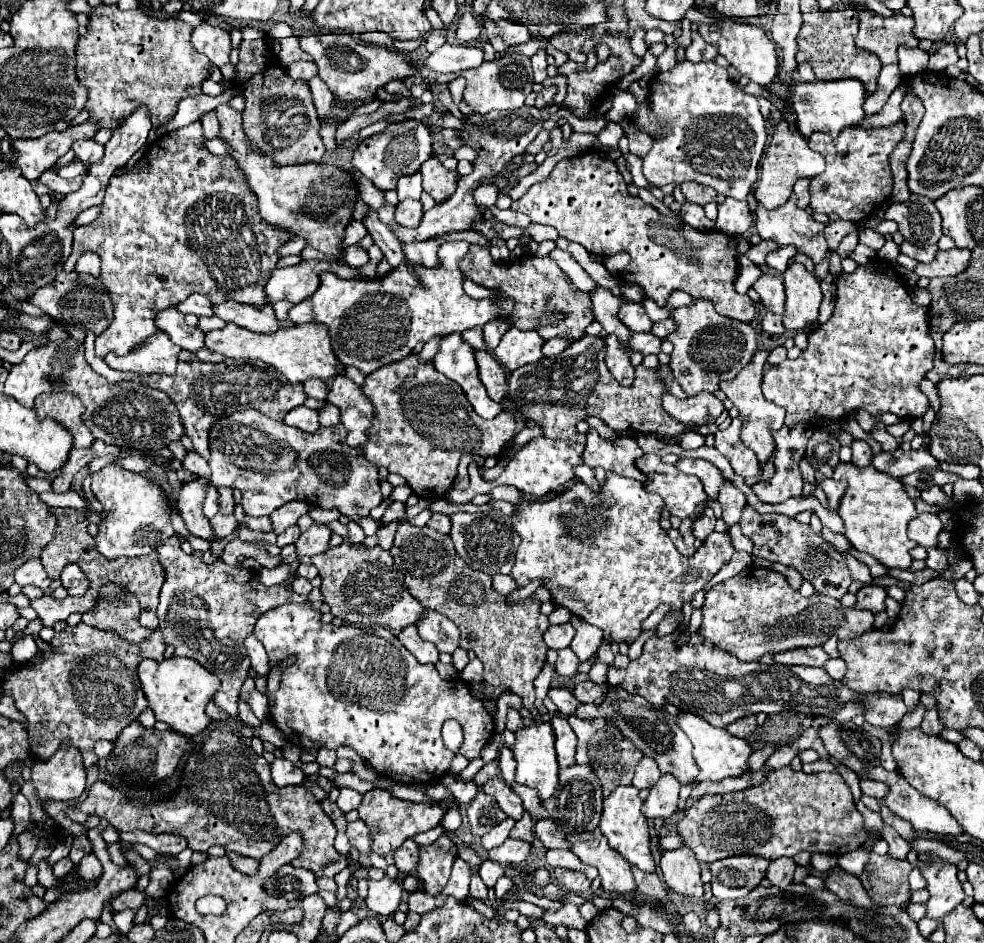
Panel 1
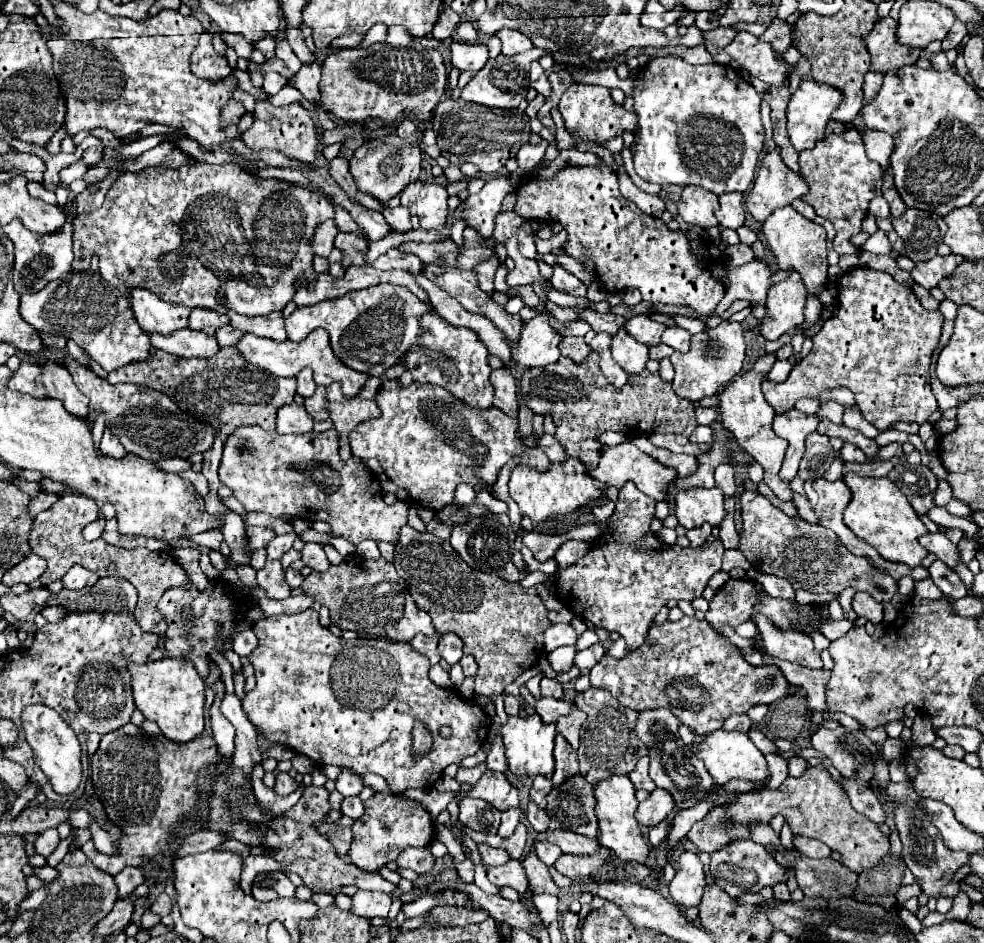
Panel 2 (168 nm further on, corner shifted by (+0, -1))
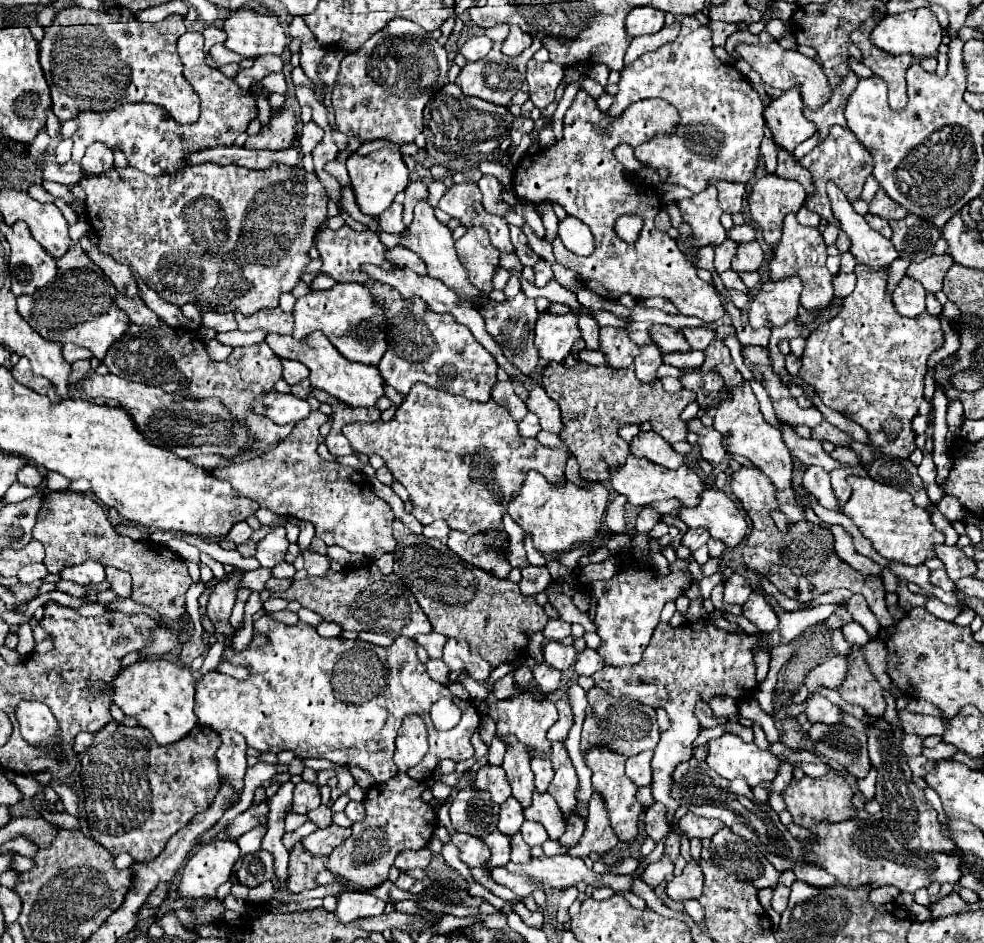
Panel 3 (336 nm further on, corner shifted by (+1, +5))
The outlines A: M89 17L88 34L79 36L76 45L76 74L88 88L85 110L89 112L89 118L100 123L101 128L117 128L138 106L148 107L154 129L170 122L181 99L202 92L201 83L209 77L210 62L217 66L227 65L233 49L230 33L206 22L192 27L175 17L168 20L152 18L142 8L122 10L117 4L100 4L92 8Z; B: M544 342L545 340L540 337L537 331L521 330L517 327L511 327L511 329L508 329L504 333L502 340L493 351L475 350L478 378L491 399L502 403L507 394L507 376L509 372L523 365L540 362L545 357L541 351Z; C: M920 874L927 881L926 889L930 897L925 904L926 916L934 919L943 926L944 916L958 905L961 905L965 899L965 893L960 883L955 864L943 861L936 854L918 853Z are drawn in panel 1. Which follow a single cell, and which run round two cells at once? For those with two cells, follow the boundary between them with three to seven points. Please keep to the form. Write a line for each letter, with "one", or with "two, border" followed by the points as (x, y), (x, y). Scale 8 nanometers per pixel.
A: two, border (193, 27), (190, 33), (191, 44), (210, 61)
B: two, border (491, 352), (490, 354), (508, 372)
C: one

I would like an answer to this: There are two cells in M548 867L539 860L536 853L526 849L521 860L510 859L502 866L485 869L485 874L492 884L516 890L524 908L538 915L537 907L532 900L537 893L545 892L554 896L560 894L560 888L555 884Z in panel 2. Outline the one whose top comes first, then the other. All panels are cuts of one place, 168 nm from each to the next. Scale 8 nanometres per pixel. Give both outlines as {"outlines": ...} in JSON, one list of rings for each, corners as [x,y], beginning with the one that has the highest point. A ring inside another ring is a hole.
{"outlines":[[[[526,849],[526,853],[519,862],[524,866],[531,888],[536,893],[553,894],[558,896],[560,888],[555,884],[548,867],[539,860],[536,853],[532,850]]],[[[510,859],[502,866],[485,869],[485,871],[492,884],[516,890],[520,895],[520,901],[524,908],[527,908],[530,913],[538,915],[537,907],[532,900],[537,893],[531,888],[524,866],[519,860]]]]}

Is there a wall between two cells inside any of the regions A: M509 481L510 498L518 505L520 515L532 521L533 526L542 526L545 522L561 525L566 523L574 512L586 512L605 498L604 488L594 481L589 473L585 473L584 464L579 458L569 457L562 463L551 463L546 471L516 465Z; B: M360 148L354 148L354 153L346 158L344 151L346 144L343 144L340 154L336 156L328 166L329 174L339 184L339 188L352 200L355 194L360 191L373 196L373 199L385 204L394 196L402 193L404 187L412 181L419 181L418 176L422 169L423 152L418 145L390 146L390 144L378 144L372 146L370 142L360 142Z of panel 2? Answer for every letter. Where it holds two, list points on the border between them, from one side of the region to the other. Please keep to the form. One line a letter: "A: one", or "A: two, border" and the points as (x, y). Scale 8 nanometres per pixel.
A: one
B: two, border (348, 158), (348, 170), (358, 190)

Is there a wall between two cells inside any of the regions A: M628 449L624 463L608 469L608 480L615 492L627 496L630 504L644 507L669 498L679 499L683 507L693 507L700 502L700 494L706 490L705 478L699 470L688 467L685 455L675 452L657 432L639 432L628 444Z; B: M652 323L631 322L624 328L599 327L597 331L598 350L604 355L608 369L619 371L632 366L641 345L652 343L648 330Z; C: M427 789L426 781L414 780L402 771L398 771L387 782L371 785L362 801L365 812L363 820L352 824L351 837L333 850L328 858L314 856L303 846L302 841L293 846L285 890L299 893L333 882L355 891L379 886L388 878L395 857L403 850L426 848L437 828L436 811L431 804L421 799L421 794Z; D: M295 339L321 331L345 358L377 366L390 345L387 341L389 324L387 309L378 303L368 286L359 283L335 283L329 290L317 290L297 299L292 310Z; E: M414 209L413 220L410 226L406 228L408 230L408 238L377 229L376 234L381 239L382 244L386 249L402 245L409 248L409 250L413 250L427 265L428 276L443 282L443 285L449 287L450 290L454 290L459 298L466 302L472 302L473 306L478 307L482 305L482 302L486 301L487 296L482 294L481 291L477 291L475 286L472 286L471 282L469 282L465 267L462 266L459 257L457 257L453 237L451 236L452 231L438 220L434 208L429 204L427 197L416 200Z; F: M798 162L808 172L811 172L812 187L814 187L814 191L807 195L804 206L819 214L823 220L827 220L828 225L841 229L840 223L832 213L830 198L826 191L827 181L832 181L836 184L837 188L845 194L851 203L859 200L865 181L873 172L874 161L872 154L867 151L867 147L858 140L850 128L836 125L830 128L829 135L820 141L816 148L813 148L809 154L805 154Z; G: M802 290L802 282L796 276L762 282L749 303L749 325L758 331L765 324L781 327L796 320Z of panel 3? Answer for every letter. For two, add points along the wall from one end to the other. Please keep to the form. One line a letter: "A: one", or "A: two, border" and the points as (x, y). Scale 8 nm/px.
A: two, border (629, 451), (669, 468), (685, 465)
B: two, border (624, 328), (626, 334), (639, 347)
C: two, border (326, 858), (326, 865), (334, 873), (344, 877), (349, 883), (349, 887)
D: one
E: one
F: one
G: one

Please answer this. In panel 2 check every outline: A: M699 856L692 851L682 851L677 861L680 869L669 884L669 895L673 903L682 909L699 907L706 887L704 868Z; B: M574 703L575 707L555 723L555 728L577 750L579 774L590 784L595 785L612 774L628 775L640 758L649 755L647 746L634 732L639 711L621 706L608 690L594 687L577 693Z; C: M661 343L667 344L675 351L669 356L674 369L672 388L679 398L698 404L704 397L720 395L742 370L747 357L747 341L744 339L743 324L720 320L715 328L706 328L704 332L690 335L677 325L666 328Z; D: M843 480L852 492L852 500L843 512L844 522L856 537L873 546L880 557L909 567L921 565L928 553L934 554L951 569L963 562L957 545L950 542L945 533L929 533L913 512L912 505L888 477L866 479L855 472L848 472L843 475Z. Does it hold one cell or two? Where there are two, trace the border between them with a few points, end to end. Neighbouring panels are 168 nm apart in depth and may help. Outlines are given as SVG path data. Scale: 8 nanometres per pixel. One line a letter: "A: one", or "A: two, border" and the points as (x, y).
A: one
B: two, border (575, 707), (586, 715), (579, 733), (577, 749)
C: two, border (692, 335), (687, 351), (675, 351)
D: two, border (928, 533), (925, 533), (918, 540), (929, 552)

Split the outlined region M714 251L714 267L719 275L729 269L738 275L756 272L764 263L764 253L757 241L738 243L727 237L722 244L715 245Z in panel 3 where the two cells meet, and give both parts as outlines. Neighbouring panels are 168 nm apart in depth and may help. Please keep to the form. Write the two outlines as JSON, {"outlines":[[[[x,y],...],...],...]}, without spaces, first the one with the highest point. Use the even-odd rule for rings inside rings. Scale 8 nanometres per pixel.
{"outlines":[[[[727,237],[722,244],[715,245],[714,267],[719,275],[731,269],[732,261],[738,255],[738,242],[734,242],[731,237]]],[[[757,241],[738,243],[738,255],[732,261],[731,269],[738,275],[756,272],[764,263],[763,250]]]]}

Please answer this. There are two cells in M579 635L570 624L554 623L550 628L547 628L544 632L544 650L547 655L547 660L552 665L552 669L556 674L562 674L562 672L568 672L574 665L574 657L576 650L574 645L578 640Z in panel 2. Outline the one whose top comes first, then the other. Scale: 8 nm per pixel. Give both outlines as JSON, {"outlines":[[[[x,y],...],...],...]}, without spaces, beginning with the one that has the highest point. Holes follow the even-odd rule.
{"outlines":[[[[554,623],[544,632],[545,654],[552,652],[560,646],[574,647],[579,635],[570,624]]],[[[560,646],[546,655],[554,672],[556,672],[556,674],[562,674],[562,672],[568,672],[568,670],[573,667],[576,653],[574,647]]]]}

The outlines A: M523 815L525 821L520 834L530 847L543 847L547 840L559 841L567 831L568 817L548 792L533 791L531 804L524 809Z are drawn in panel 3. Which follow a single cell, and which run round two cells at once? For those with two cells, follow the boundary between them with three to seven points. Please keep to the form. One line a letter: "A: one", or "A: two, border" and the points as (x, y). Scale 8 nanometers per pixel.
A: two, border (525, 820), (539, 822), (550, 839)

